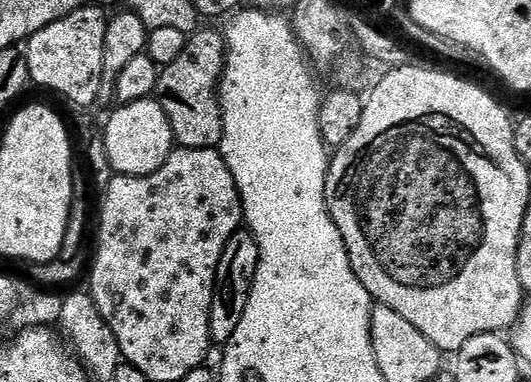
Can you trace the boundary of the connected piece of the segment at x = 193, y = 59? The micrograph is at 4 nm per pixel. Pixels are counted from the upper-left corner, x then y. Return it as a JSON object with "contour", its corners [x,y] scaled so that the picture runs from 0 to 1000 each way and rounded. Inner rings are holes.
{"contour":[[[373,73],[350,97],[345,136],[330,147],[328,162],[301,175],[292,262],[322,325],[326,369],[335,385],[350,393],[414,385],[420,314],[412,228],[416,191],[424,183],[424,134],[424,94],[414,76]]]}

